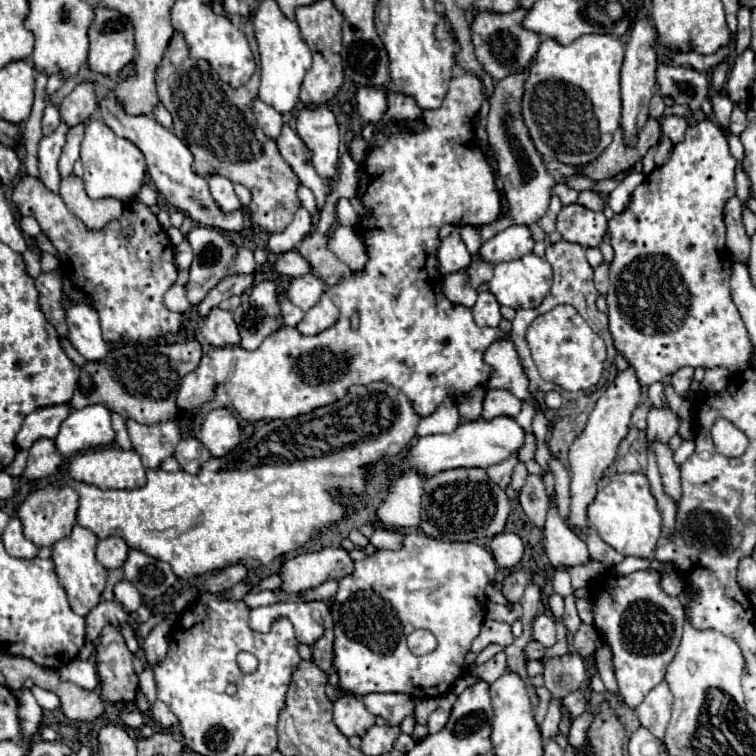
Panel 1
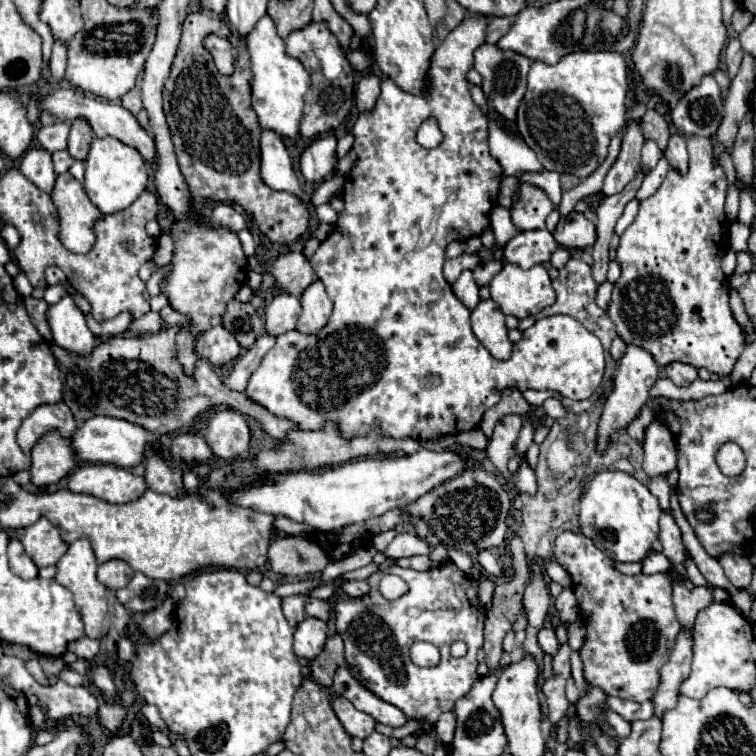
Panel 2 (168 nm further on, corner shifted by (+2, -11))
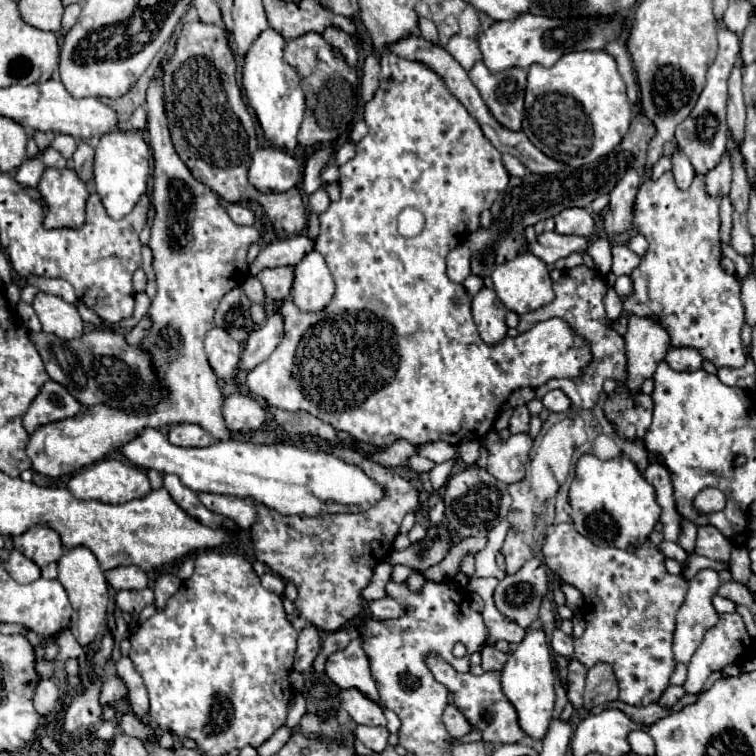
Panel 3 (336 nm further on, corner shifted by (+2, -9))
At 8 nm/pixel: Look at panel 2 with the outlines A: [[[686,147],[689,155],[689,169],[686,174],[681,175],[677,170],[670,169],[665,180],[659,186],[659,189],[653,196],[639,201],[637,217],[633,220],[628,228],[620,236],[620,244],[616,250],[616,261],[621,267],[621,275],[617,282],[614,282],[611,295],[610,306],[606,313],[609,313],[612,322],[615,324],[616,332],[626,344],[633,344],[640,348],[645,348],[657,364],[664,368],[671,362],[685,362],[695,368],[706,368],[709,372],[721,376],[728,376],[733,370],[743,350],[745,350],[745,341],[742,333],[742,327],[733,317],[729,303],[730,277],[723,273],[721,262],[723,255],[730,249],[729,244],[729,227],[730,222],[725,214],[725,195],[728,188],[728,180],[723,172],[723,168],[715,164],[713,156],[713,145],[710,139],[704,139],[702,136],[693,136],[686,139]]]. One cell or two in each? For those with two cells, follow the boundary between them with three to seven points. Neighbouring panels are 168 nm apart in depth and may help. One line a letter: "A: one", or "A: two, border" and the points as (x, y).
A: one

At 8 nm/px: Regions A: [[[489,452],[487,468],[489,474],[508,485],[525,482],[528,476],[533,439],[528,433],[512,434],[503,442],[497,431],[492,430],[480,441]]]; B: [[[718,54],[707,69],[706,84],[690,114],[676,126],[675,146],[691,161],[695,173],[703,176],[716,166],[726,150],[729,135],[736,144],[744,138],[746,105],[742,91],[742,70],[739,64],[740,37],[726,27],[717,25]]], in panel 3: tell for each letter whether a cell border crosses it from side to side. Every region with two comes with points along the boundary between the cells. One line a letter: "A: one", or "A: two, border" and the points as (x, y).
A: one
B: two, border (738, 64), (730, 70), (726, 82), (727, 102), (725, 118), (730, 134)

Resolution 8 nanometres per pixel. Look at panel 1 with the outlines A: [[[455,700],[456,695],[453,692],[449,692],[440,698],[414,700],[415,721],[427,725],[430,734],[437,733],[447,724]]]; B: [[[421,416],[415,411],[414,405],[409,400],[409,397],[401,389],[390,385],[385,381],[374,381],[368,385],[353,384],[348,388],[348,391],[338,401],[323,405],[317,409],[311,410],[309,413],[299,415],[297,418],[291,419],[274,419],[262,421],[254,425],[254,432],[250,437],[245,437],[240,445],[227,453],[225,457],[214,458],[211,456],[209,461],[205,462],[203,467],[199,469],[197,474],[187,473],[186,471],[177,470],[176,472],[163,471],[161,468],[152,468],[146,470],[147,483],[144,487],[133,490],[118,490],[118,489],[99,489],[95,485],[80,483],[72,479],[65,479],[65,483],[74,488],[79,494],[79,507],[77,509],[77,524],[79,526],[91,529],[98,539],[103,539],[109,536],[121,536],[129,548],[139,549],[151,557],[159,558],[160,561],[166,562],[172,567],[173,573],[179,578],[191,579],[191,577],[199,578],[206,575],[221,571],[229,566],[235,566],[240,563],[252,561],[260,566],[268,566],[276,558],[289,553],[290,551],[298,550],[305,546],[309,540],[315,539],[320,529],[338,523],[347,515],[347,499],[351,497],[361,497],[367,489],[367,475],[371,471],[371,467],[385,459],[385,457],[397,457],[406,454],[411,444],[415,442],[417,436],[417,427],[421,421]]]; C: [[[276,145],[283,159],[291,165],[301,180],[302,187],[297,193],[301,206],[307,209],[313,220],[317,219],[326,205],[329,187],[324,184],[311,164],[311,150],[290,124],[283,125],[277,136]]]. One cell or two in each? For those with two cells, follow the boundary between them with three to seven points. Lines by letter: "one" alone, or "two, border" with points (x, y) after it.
A: two, border (440, 698), (437, 706), (426, 718), (426, 724)
B: one
C: two, border (302, 186), (304, 185), (312, 193), (319, 212)

